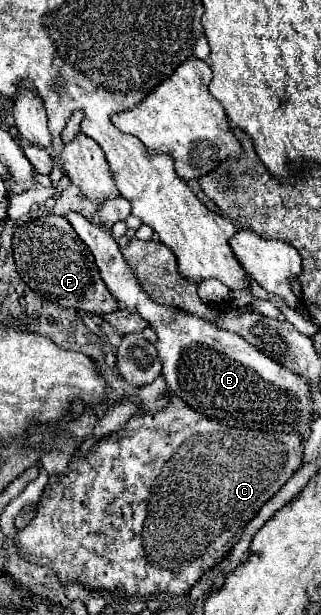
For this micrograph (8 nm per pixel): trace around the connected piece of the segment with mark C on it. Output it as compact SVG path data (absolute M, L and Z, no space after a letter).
M170 396L170 404L152 414L136 414L132 416L124 428L110 434L106 440L98 442L94 452L88 452L82 458L74 458L64 476L52 476L48 486L60 486L60 490L46 490L42 496L42 504L38 506L36 518L24 528L16 532L18 544L22 544L30 554L34 564L48 564L60 578L62 584L68 580L78 580L86 588L104 588L118 594L152 594L152 592L172 592L186 594L194 582L202 578L206 570L216 566L232 546L240 540L244 526L258 514L258 510L282 488L282 484L292 476L292 472L300 466L302 458L302 438L298 434L268 434L268 432L252 432L244 428L228 428L222 426L220 420L210 420L200 412L186 406L178 396Z

